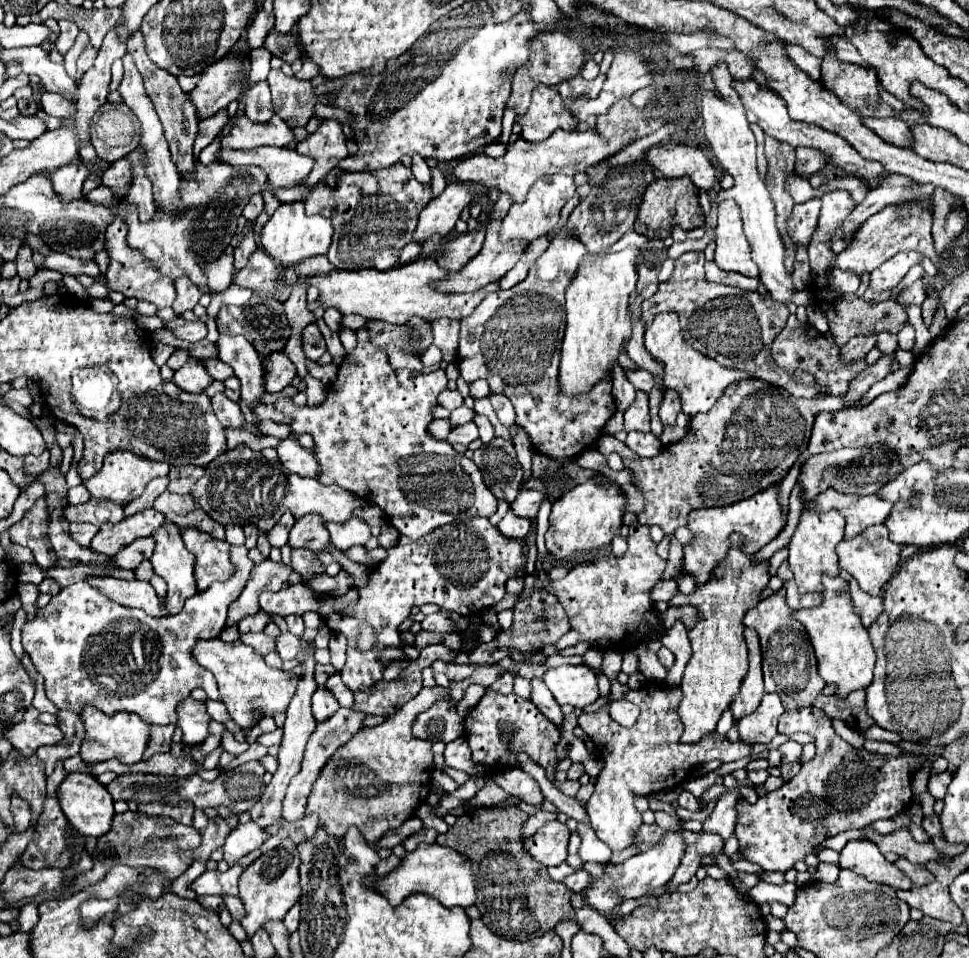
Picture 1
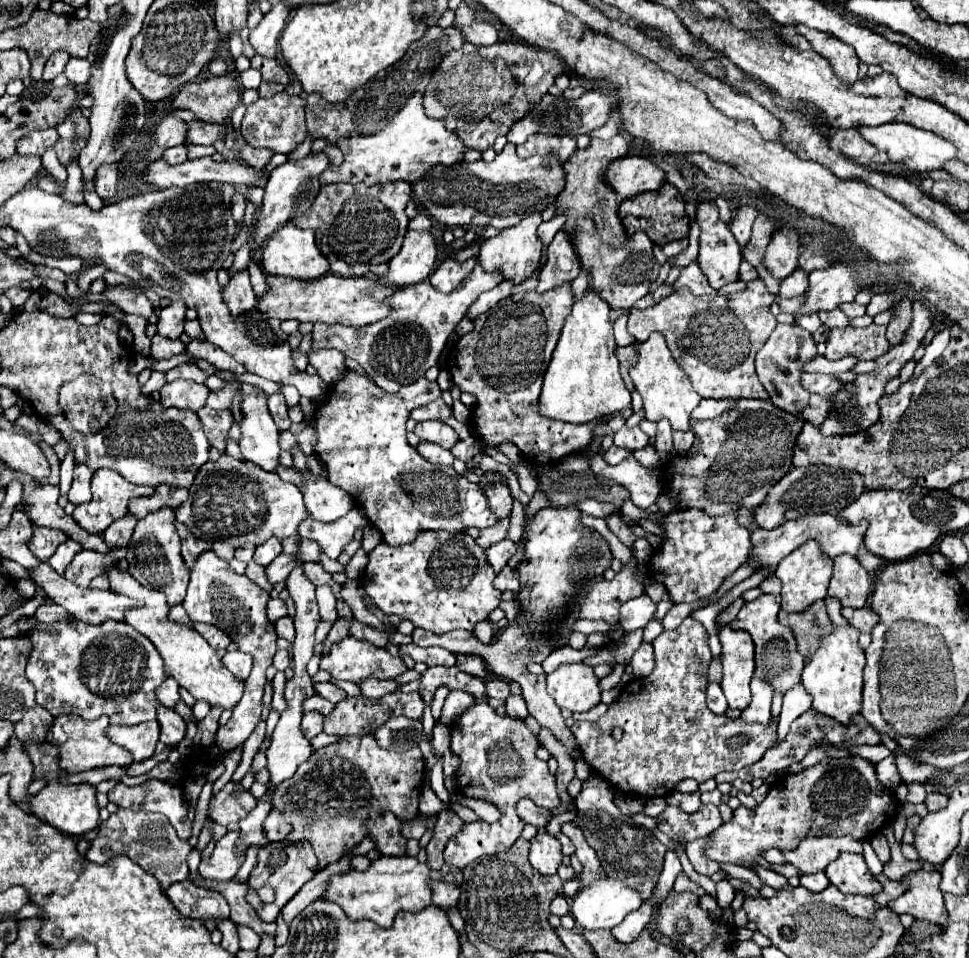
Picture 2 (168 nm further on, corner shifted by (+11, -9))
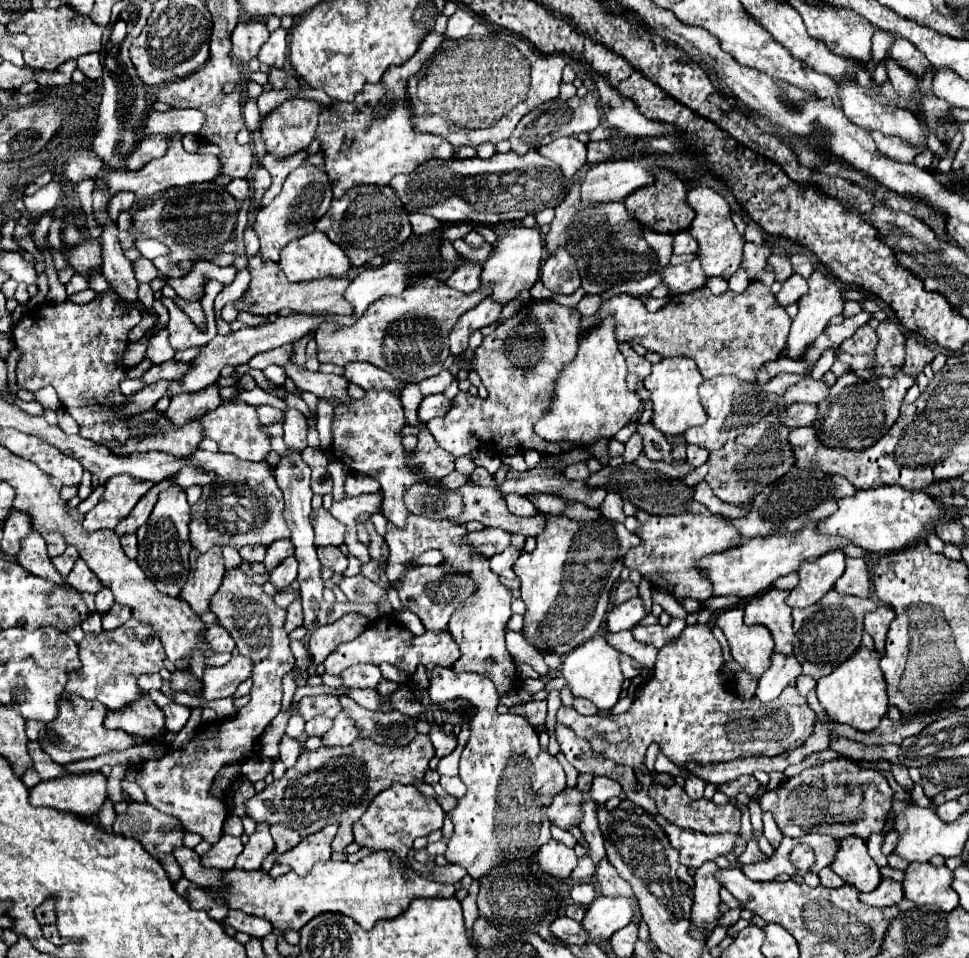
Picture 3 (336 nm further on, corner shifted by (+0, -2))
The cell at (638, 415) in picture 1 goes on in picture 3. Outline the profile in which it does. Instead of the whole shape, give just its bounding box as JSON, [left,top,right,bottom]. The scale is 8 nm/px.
[624,431,644,463]

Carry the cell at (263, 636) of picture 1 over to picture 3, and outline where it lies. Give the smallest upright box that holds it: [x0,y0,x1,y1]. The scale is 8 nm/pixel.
[202,655,252,699]

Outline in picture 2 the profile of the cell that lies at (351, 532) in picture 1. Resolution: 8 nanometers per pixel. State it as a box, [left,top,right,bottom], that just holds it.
[299,506,369,560]

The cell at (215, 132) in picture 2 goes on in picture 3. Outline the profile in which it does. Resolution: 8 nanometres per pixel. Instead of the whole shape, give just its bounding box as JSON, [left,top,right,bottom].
[148,109,206,135]

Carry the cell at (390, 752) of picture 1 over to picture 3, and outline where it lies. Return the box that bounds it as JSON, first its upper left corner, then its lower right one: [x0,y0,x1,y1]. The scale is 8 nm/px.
[246,735,434,852]

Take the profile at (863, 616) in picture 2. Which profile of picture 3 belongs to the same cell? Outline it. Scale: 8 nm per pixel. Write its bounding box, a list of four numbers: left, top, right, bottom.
[864,605,896,651]

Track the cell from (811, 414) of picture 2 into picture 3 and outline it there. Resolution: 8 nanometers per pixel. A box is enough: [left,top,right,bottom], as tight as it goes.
[782,403,816,427]

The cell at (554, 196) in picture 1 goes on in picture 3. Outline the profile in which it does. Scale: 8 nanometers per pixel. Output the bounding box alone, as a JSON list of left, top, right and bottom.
[482,225,546,305]

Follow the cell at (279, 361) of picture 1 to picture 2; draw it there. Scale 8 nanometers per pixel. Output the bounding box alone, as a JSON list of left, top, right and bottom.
[269,392,291,432]

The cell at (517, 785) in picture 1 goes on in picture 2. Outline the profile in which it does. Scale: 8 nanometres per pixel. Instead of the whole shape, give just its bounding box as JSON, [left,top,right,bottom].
[517,798,553,828]

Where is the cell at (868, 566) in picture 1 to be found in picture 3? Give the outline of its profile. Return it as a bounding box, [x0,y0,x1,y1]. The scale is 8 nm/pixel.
[834,557,872,599]

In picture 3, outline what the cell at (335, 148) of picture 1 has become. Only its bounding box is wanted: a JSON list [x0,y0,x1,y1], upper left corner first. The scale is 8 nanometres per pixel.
[254,165,332,261]

